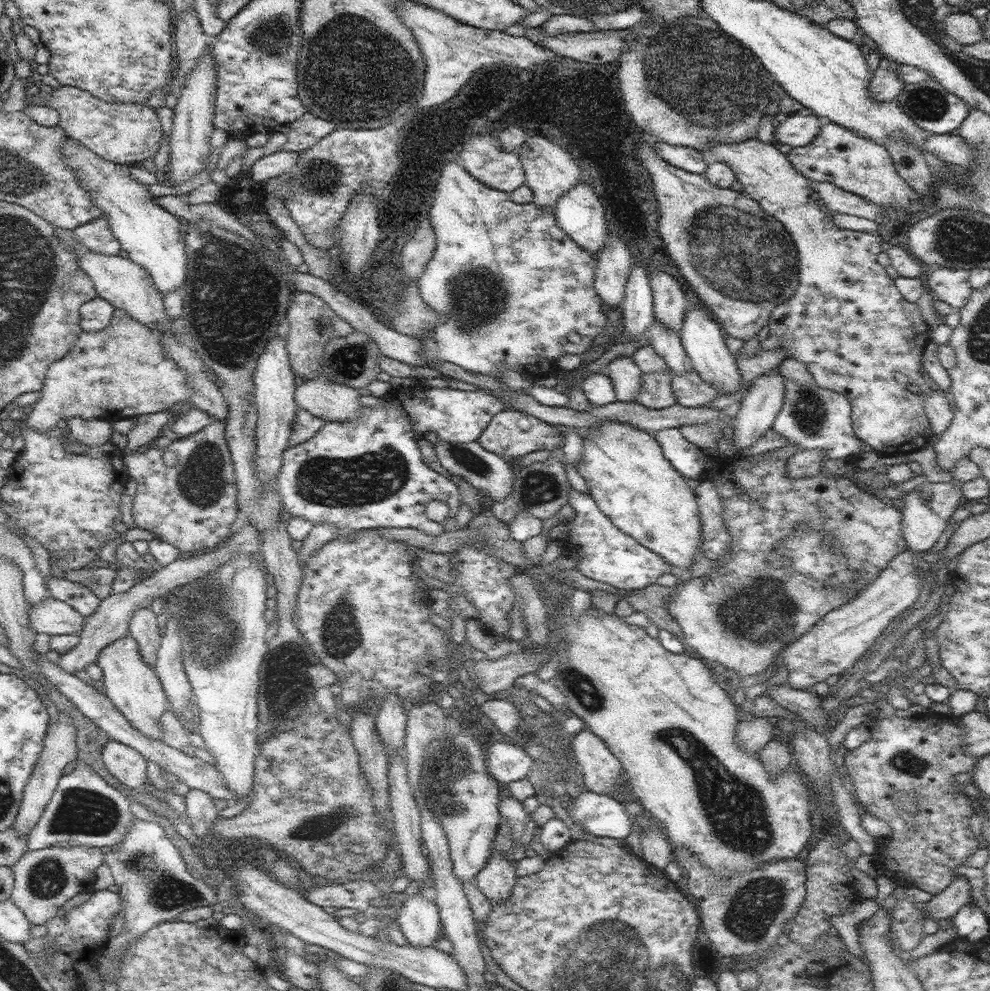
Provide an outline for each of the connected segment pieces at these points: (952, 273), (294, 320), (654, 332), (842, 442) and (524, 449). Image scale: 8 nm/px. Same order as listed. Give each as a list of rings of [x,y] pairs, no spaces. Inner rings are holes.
[[[939,267],[923,279],[935,299],[947,302],[953,309],[961,309],[973,291],[968,281],[969,275],[970,272],[963,269]]]
[[[298,291],[292,294],[286,316],[289,320],[287,336],[289,361],[298,380],[311,378],[320,372],[324,346],[329,340],[348,336],[355,331],[355,328],[340,318],[329,304],[324,303],[322,299],[309,292]]]
[[[654,319],[646,334],[655,351],[665,360],[667,368],[675,376],[686,372],[687,352],[681,343],[679,333],[666,328],[658,319]]]
[[[789,378],[784,379],[784,384],[784,405],[772,429],[788,438],[797,452],[802,449],[822,449],[826,453],[826,460],[841,458],[844,462],[857,465],[863,453],[860,449],[862,440],[853,431],[853,414],[848,397],[816,384],[798,384]]]
[[[505,409],[492,417],[477,441],[486,450],[495,452],[497,455],[519,458],[535,450],[556,450],[563,446],[564,437],[565,435],[560,435],[556,431],[555,425],[548,424],[526,412],[520,412],[520,410]]]

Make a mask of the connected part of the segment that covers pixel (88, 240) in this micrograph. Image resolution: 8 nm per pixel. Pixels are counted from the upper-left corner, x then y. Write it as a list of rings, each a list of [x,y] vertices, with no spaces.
[[[106,216],[91,220],[75,228],[72,235],[75,240],[83,244],[88,250],[106,255],[120,254],[121,244],[110,230],[109,220]]]

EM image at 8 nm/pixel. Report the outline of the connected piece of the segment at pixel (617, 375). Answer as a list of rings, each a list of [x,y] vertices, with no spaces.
[[[618,356],[611,361],[606,369],[612,379],[617,400],[622,402],[636,401],[643,372],[634,362],[633,357]]]

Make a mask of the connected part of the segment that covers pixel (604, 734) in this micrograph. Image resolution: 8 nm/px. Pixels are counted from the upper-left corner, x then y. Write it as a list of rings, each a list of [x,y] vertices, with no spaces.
[[[569,593],[565,596],[563,594],[550,598],[552,599],[548,604],[551,614],[549,620],[551,639],[552,643],[559,648],[557,653],[561,655],[556,677],[553,678],[554,683],[558,691],[565,696],[567,706],[573,714],[584,720],[590,727],[589,729],[608,746],[608,749],[621,762],[628,783],[632,786],[633,793],[639,800],[638,803],[653,814],[653,819],[656,819],[656,822],[663,828],[669,841],[673,844],[673,848],[686,847],[690,849],[691,853],[696,855],[710,871],[714,871],[721,877],[738,876],[740,873],[759,867],[765,862],[798,856],[812,834],[812,812],[819,806],[817,792],[806,784],[806,776],[795,767],[782,769],[777,772],[777,775],[771,777],[764,768],[763,762],[758,760],[758,754],[746,754],[744,750],[738,748],[736,729],[742,720],[741,708],[731,701],[731,696],[718,684],[717,679],[708,668],[708,663],[702,658],[690,657],[685,653],[668,652],[658,639],[651,638],[646,634],[645,628],[632,626],[615,613],[610,613],[610,616],[590,616],[590,612],[584,611],[580,619],[572,618]]]

